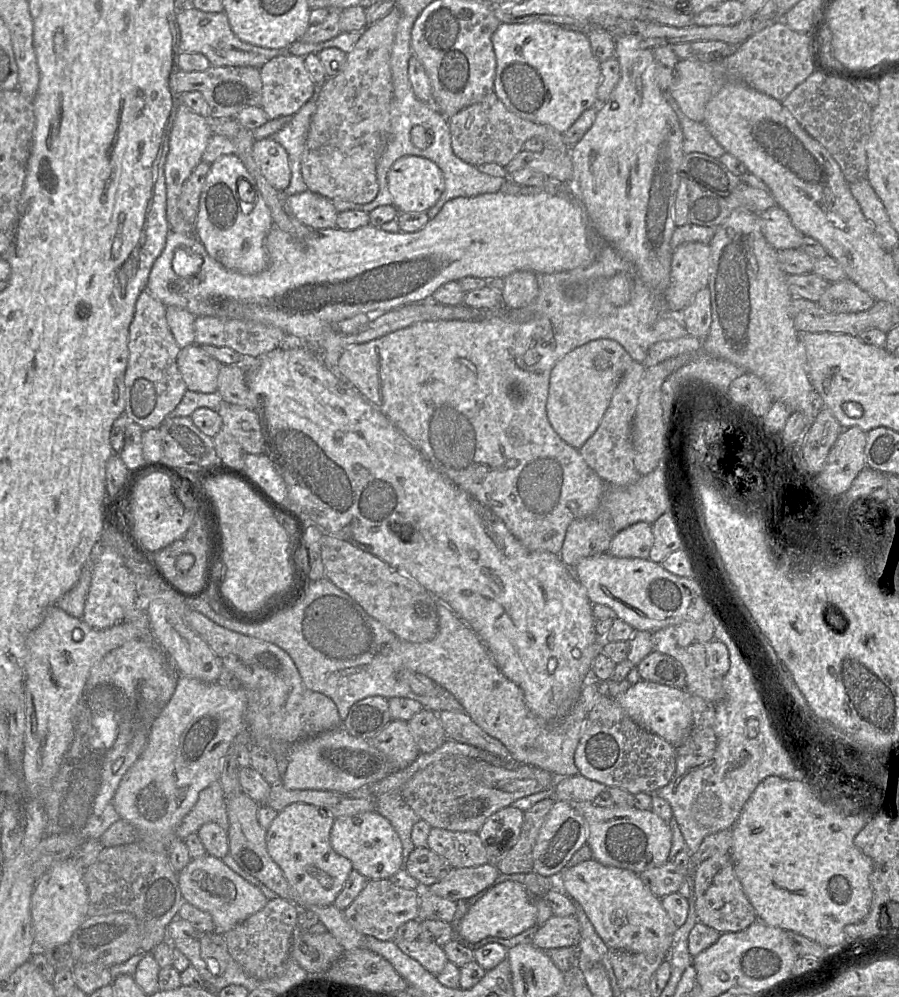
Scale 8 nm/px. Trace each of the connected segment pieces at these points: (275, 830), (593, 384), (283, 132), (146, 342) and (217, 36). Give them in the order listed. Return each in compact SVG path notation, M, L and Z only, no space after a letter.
M297 802L280 811L266 830L267 851L292 889L290 902L299 909L332 905L353 869L350 860L331 847L330 833L334 820L323 808Z
M601 338L575 348L555 364L550 372L546 412L553 430L564 442L579 450L594 434L632 361L618 342Z
M313 97L290 117L288 123L281 130L270 137L281 144L289 156L291 180L289 186L284 190L288 196L308 190L301 173L301 158L315 111L316 99Z
M147 289L143 290L135 305L129 326L128 364L124 375L124 414L145 429L158 428L177 407L186 392L186 384L177 366L180 352L166 320L166 306Z
M189 5L178 9L176 15L180 31L180 51L202 53L210 66L251 66L260 68L266 62L279 55L296 55L305 57L310 53L318 54L325 48L338 48L348 54L361 36L361 32L341 32L338 36L321 43L307 43L297 40L285 49L270 49L252 45L240 40L232 31L226 13L203 12Z

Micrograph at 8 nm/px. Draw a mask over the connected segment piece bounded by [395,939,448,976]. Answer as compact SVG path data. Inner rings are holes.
M419 939L412 941L398 940L395 943L404 954L419 962L428 972L435 976L443 970L448 962L442 947L434 943Z

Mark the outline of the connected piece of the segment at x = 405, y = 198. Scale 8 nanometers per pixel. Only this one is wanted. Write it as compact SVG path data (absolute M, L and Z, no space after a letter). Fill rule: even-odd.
M407 155L391 166L388 188L400 213L427 212L444 191L444 177L433 161Z

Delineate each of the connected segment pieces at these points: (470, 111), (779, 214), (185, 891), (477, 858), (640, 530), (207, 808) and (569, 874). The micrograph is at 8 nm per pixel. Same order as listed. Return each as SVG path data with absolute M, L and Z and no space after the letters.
M494 92L482 101L472 104L448 120L451 145L455 155L461 160L478 166L483 163L497 163L505 167L522 151L524 143L531 138L540 138L544 147L570 155L572 146L563 141L563 134L548 125L538 124L513 114L497 98Z
M779 206L758 213L767 242L777 251L800 248L804 235L793 225L789 215Z
M209 854L191 859L188 865L177 873L177 878L183 901L209 913L215 925L215 932L220 934L228 932L260 911L268 902L259 888L235 873L221 859Z
M431 828L427 847L447 859L453 868L477 867L490 862L489 855L476 832Z
M637 522L618 532L612 538L607 553L621 558L647 559L652 546L651 525Z
M220 781L211 783L200 792L194 807L176 828L176 837L185 840L189 834L210 822L218 824L228 835L227 805Z
M592 858L568 869L565 866L563 881L566 894L576 905L584 909L597 934L608 948L643 954L666 954L668 959L677 927L662 907L661 899L643 884L638 874L628 869L605 866Z

